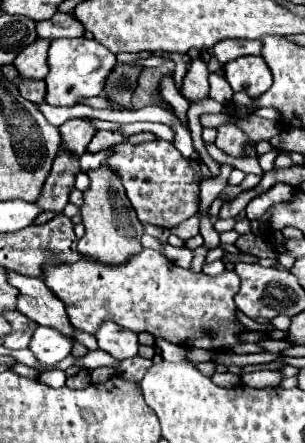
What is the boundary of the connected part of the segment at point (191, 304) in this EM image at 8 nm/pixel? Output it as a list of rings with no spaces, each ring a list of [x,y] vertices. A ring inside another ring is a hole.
[[[142,249],[140,253],[132,255],[124,265],[104,265],[92,257],[80,255],[80,261],[72,265],[44,265],[42,277],[44,283],[54,291],[54,295],[66,305],[70,323],[76,329],[88,333],[94,333],[102,321],[114,321],[134,333],[148,331],[182,347],[204,347],[210,351],[222,351],[228,345],[236,345],[236,335],[244,331],[244,325],[236,319],[234,295],[240,289],[240,279],[234,271],[224,271],[216,277],[194,273],[174,265],[166,255],[156,249]]]

